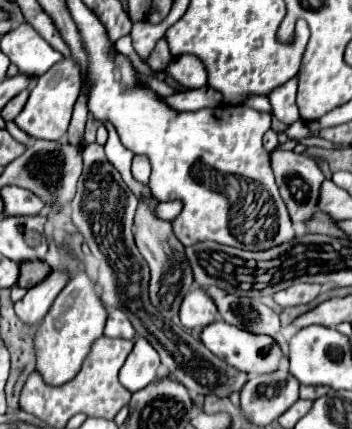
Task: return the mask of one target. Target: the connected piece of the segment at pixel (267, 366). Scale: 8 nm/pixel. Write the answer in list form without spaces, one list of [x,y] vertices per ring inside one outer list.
[[[214,322],[214,324],[208,324],[206,328],[202,328],[202,334],[200,334],[200,340],[202,344],[212,352],[216,354],[218,358],[224,358],[230,366],[236,366],[238,370],[244,370],[244,372],[258,372],[258,374],[264,374],[264,372],[272,372],[278,368],[278,362],[282,360],[282,350],[272,342],[268,344],[268,338],[264,336],[254,336],[254,334],[248,334],[246,330],[240,330],[232,324],[226,324],[226,322]]]

